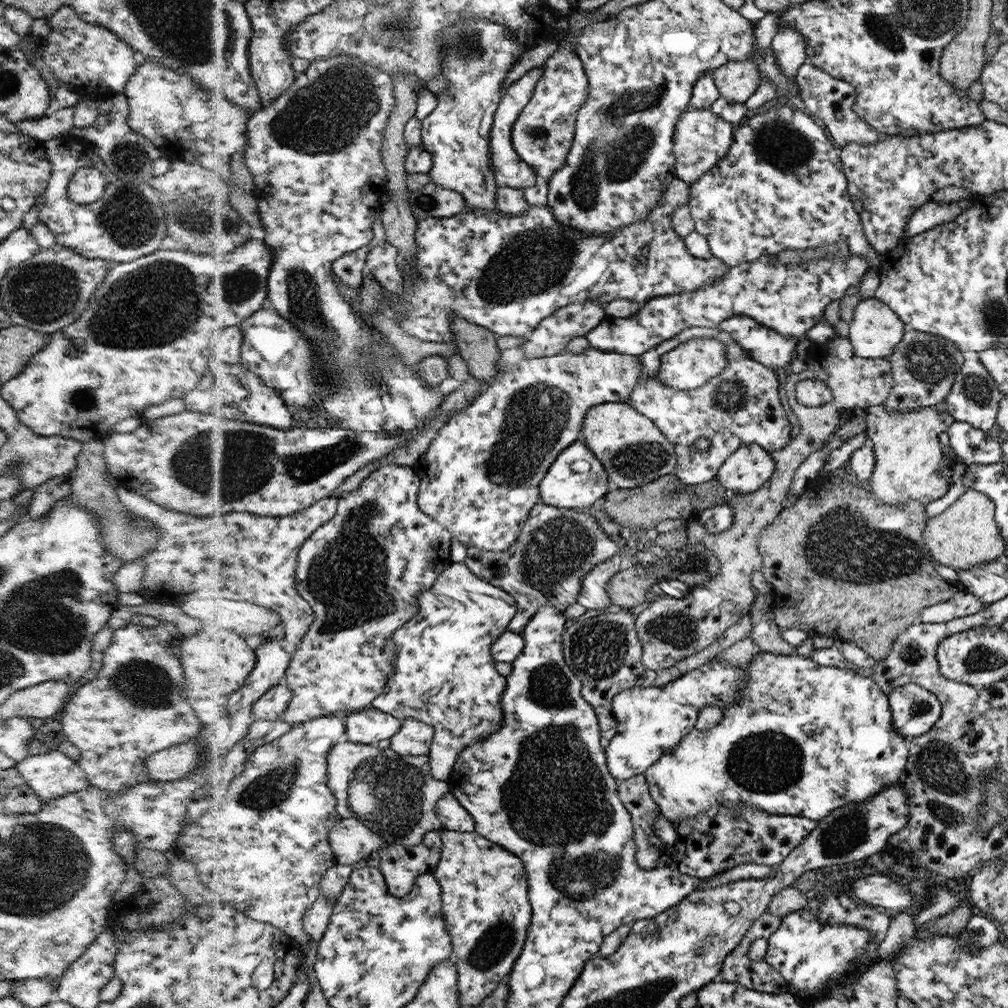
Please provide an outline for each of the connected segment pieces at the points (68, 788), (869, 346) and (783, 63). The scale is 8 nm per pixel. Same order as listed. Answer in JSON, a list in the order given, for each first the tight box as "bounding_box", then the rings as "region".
[{"bounding_box":[16,747,89,804],"region":[[[55,747],[49,752],[26,756],[16,763],[16,771],[43,804],[89,788],[82,767]]]},{"bounding_box":[849,297,906,359],"region":[[[875,297],[862,300],[849,325],[855,354],[866,359],[890,359],[906,334],[899,315]]]},{"bounding_box":[769,28,807,76],"region":[[[780,28],[769,48],[774,49],[776,59],[787,76],[795,76],[800,65],[807,62],[806,36],[794,28]]]}]

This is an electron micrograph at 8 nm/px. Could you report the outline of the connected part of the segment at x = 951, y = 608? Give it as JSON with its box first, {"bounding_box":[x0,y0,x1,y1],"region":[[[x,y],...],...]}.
{"bounding_box":[920,588,986,623],"region":[[[964,588],[952,598],[943,603],[923,608],[920,614],[922,623],[948,622],[982,610],[986,605],[979,597],[974,596]]]}

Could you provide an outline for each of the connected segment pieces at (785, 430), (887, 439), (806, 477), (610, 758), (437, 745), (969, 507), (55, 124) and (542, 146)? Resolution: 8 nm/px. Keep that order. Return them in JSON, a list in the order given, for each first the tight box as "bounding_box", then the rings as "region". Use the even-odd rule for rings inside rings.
[{"bounding_box":[629,328,792,484],"region":[[[688,328],[687,331],[680,332],[678,336],[670,340],[664,340],[658,347],[654,347],[649,352],[640,356],[643,361],[643,378],[637,384],[637,387],[632,391],[629,402],[632,408],[639,409],[644,416],[651,417],[655,425],[662,430],[664,437],[675,445],[678,464],[674,474],[684,484],[700,484],[706,483],[709,480],[716,478],[719,468],[726,462],[728,456],[744,445],[755,443],[773,453],[776,450],[787,447],[792,441],[792,426],[786,418],[786,412],[780,404],[780,396],[778,396],[778,376],[774,370],[770,370],[766,365],[760,364],[750,356],[750,354],[738,344],[726,332],[722,332],[719,328],[714,328],[712,331],[703,331],[702,329]],[[694,338],[712,338],[712,340],[722,341],[726,345],[726,368],[720,373],[708,380],[708,382],[698,388],[692,390],[680,390],[672,388],[664,382],[658,382],[654,379],[657,376],[661,365],[661,357],[665,353],[670,353],[681,342],[694,340]],[[706,438],[710,441],[710,446],[706,452],[701,452],[694,446],[696,440]]]},{"bounding_box":[866,403,955,504],"region":[[[934,403],[907,413],[892,412],[884,404],[867,408],[866,411],[866,433],[875,456],[875,467],[870,478],[870,499],[888,504],[942,499],[950,490],[950,484],[939,474],[939,470],[953,467],[944,455],[939,436],[947,432],[955,421],[946,403]]]},{"bounding_box":[789,436,842,496],"region":[[[832,436],[828,444],[820,450],[813,452],[802,462],[802,464],[796,469],[792,484],[790,485],[789,494],[795,494],[799,496],[805,492],[805,486],[811,480],[814,480],[819,476],[820,470],[822,470],[827,456],[835,449],[842,446],[842,439],[838,436]]]},{"bounding_box":[605,661,747,782],"region":[[[708,661],[702,666],[689,671],[681,677],[659,687],[634,687],[619,692],[614,698],[612,708],[618,721],[618,734],[605,742],[607,767],[618,782],[634,776],[645,774],[648,768],[670,753],[690,731],[695,728],[703,708],[719,706],[724,709],[727,704],[741,700],[740,682],[747,675],[746,667],[737,667],[720,661]]]},{"bounding_box":[373,562,517,782],"region":[[[463,562],[454,563],[451,568],[440,576],[440,579],[436,581],[434,587],[430,590],[425,590],[421,592],[420,595],[420,612],[406,625],[401,628],[395,634],[395,643],[397,644],[397,651],[399,652],[399,659],[397,662],[397,672],[391,676],[388,681],[388,686],[386,690],[375,700],[373,707],[383,710],[384,712],[392,713],[394,716],[400,717],[403,721],[409,718],[417,718],[431,724],[436,727],[437,733],[435,736],[435,742],[431,750],[431,763],[433,766],[432,774],[436,776],[436,780],[446,782],[452,778],[455,774],[455,766],[459,761],[460,755],[463,750],[471,746],[474,743],[483,742],[487,739],[487,736],[494,734],[503,726],[503,707],[502,707],[502,696],[506,692],[507,680],[504,680],[504,676],[500,676],[494,668],[494,657],[491,652],[492,644],[495,640],[503,634],[508,626],[508,622],[514,619],[514,614],[516,614],[517,601],[510,593],[505,589],[500,588],[498,585],[493,585],[490,581],[486,581],[483,578],[476,576],[472,573],[472,570],[467,568]]]},{"bounding_box":[923,489,1006,571],"region":[[[976,489],[964,491],[944,512],[928,520],[923,540],[938,563],[955,571],[983,566],[1000,558],[1006,550],[1004,536],[995,520],[995,503],[986,493]]]},{"bounding_box":[15,107,74,140],"region":[[[60,107],[52,115],[37,119],[26,119],[15,122],[22,135],[28,135],[38,140],[52,140],[60,135],[70,133],[73,126],[74,107]]]},{"bounding_box":[511,11,595,182],"region":[[[588,11],[587,14],[579,14],[577,21],[569,25],[565,33],[566,39],[543,64],[543,76],[536,85],[535,93],[523,108],[518,122],[512,127],[511,139],[516,152],[535,169],[537,176],[545,178],[546,182],[566,166],[568,151],[576,131],[577,114],[588,98],[588,77],[578,52],[575,52],[575,42],[582,35],[584,28],[592,24],[592,19],[595,19],[595,14]]]}]

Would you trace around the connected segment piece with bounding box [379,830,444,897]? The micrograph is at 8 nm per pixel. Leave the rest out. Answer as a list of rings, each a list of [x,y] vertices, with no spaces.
[[[440,830],[429,832],[424,844],[407,846],[390,844],[379,852],[380,868],[387,876],[391,892],[396,896],[408,896],[420,875],[435,873],[443,857],[444,844]]]

